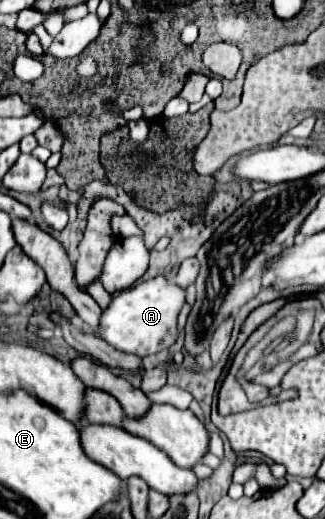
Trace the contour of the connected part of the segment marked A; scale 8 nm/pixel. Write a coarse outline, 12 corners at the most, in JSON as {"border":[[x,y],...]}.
{"border":[[163,276],[113,294],[85,332],[145,358],[177,340],[185,290]]}

